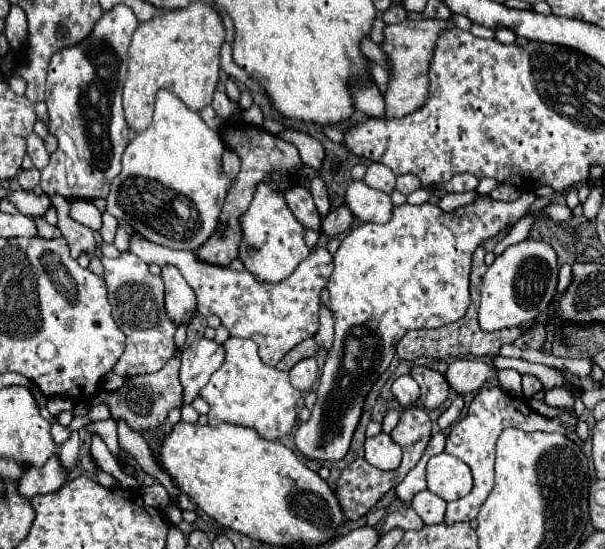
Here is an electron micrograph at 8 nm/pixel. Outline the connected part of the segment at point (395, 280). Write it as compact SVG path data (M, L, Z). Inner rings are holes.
M522 193L520 199L504 203L480 195L476 203L460 207L452 213L444 213L438 205L432 203L404 203L394 209L392 221L384 225L364 223L352 229L342 239L338 251L334 253L334 271L328 283L336 339L332 349L328 351L328 359L320 375L320 385L316 391L318 399L312 407L312 415L296 431L296 447L300 453L304 453L310 459L324 461L338 461L348 453L352 433L360 421L364 397L378 379L378 375L388 369L398 341L406 335L408 329L434 329L464 317L468 303L471 302L468 277L474 249L482 241L498 235L502 229L508 229L518 219L522 219L534 199L534 193Z

